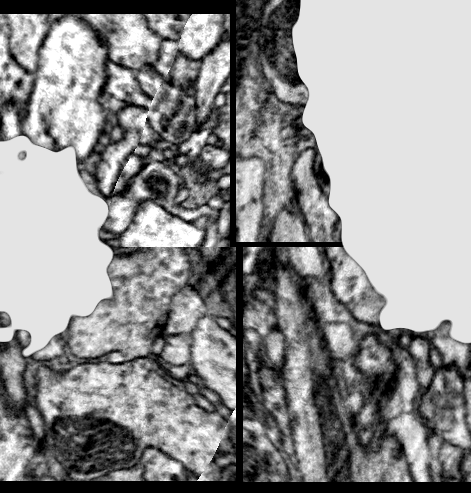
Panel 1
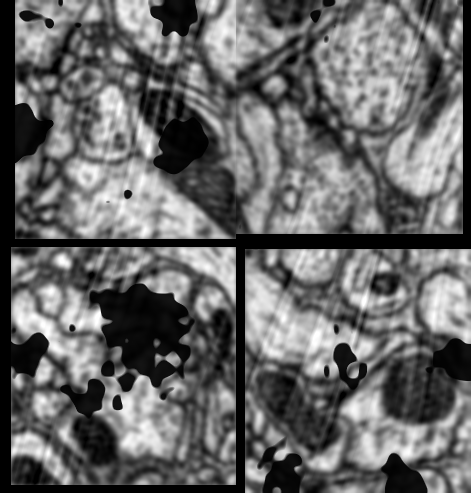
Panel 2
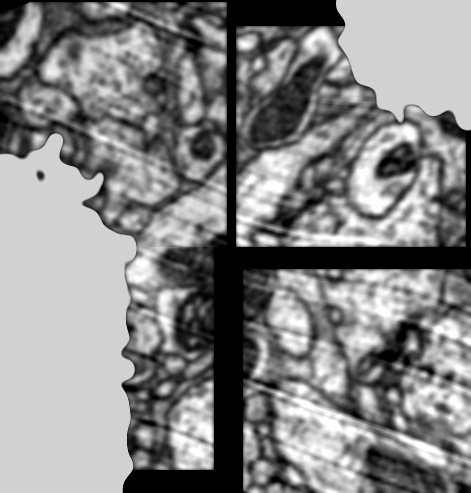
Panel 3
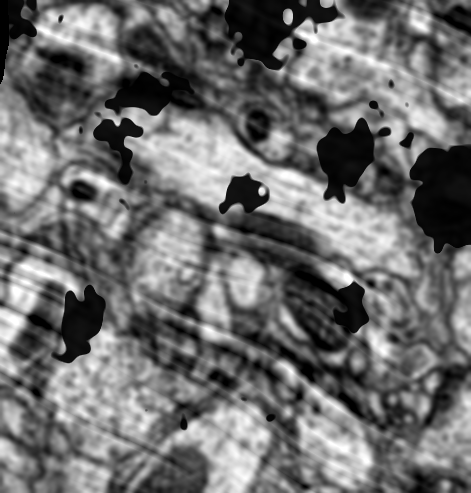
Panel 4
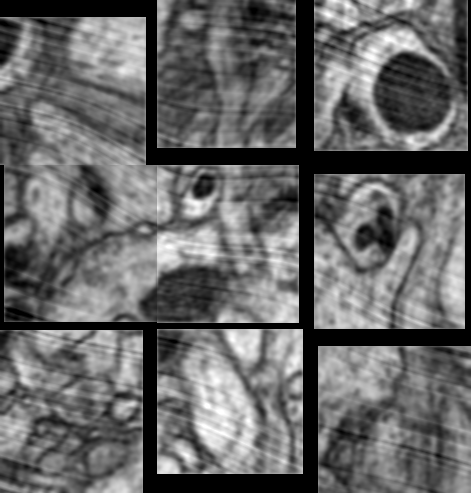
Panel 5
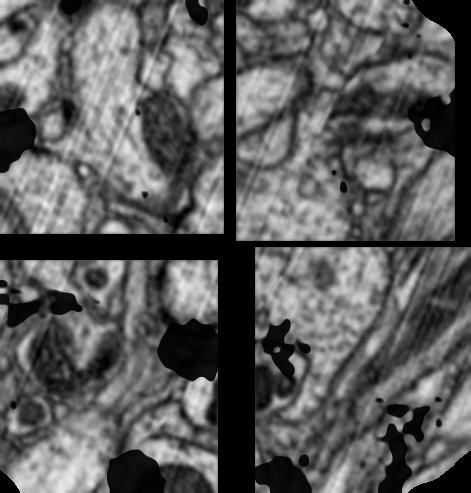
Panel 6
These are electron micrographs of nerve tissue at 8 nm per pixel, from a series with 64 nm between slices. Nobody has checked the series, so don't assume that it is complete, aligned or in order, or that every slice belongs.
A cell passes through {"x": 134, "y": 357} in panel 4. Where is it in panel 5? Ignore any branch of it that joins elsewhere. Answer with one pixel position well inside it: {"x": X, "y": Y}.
{"x": 388, "y": 446}

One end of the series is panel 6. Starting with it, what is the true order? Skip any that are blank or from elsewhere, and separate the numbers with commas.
6, 1, 5, 3, 2, 4

